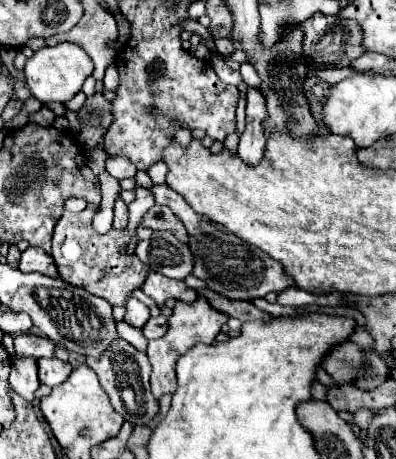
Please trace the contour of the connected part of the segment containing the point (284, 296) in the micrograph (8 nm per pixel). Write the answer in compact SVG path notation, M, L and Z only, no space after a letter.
M288 287L288 291L282 291L278 295L280 305L290 305L290 307L300 307L300 305L312 305L316 303L316 297L310 295L308 291L302 291L298 287Z

